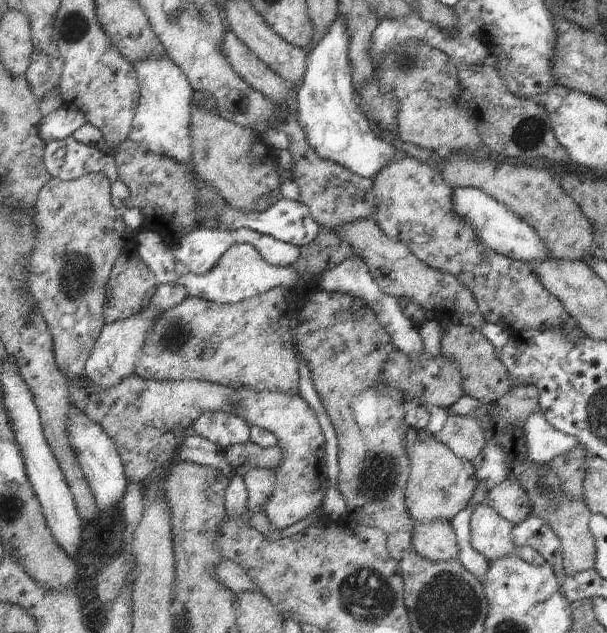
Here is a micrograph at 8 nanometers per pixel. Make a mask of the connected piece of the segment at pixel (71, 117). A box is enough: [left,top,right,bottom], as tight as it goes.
[39,105,87,141]

